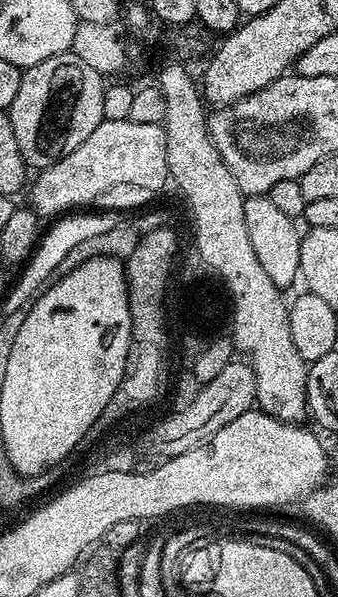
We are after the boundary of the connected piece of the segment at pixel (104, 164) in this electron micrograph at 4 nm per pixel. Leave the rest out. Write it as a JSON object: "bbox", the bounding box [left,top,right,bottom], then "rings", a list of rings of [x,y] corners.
{"bbox":[30,119,169,217],"rings":[[[104,119],[61,161],[51,167],[44,167],[34,176],[30,184],[30,206],[51,207],[53,216],[59,217],[76,209],[86,208],[98,195],[110,187],[140,187],[143,191],[159,191],[169,183],[167,173],[167,138],[163,125],[141,125],[131,119],[109,121]]]}

